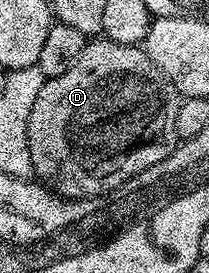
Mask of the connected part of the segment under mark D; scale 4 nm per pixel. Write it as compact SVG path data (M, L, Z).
M102 36L92 37L85 44L85 48L81 48L81 56L77 56L77 64L73 64L73 68L69 68L69 72L61 76L46 79L37 92L37 100L33 100L33 112L29 112L27 121L27 139L29 140L29 156L33 160L34 177L42 180L56 194L62 194L65 198L95 198L98 194L107 194L113 188L125 184L133 176L145 172L145 168L153 168L153 164L165 160L165 156L174 152L180 141L177 136L177 112L180 101L181 95L175 91L175 86L161 73L157 64L149 60L147 51L142 45L117 44Z

